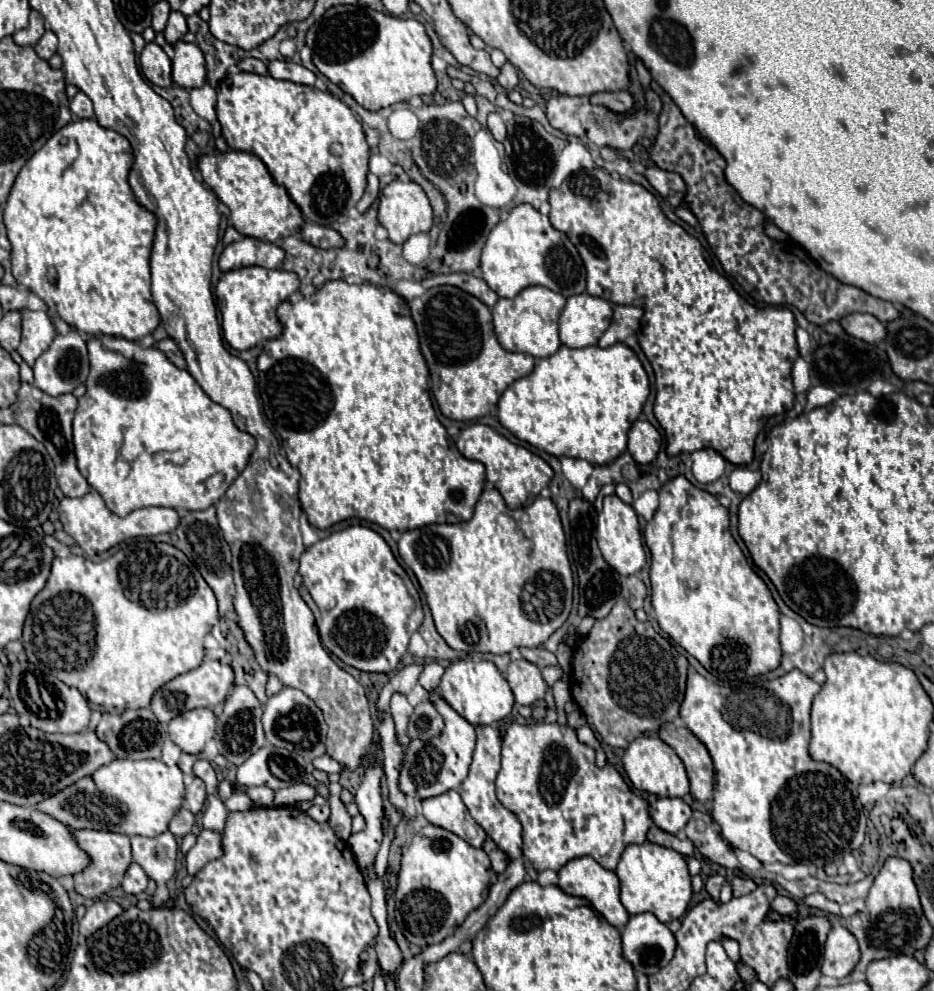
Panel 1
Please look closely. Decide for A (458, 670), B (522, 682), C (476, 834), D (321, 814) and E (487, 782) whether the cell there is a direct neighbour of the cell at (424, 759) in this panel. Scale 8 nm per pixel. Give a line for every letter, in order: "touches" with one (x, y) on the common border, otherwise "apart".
A: touches (454, 710)
B: apart
C: touches (439, 794)
D: apart
E: touches (471, 758)

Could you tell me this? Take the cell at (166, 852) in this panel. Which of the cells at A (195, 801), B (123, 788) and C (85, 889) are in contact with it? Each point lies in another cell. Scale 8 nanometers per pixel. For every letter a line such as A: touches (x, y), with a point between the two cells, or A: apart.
A: apart
B: touches (150, 836)
C: touches (131, 850)

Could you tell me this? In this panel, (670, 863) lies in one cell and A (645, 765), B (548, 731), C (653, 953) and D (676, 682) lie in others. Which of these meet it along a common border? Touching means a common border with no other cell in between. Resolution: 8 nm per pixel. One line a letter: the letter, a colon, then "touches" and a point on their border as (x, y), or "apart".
A: apart
B: touches (625, 848)
C: touches (653, 915)
D: apart

